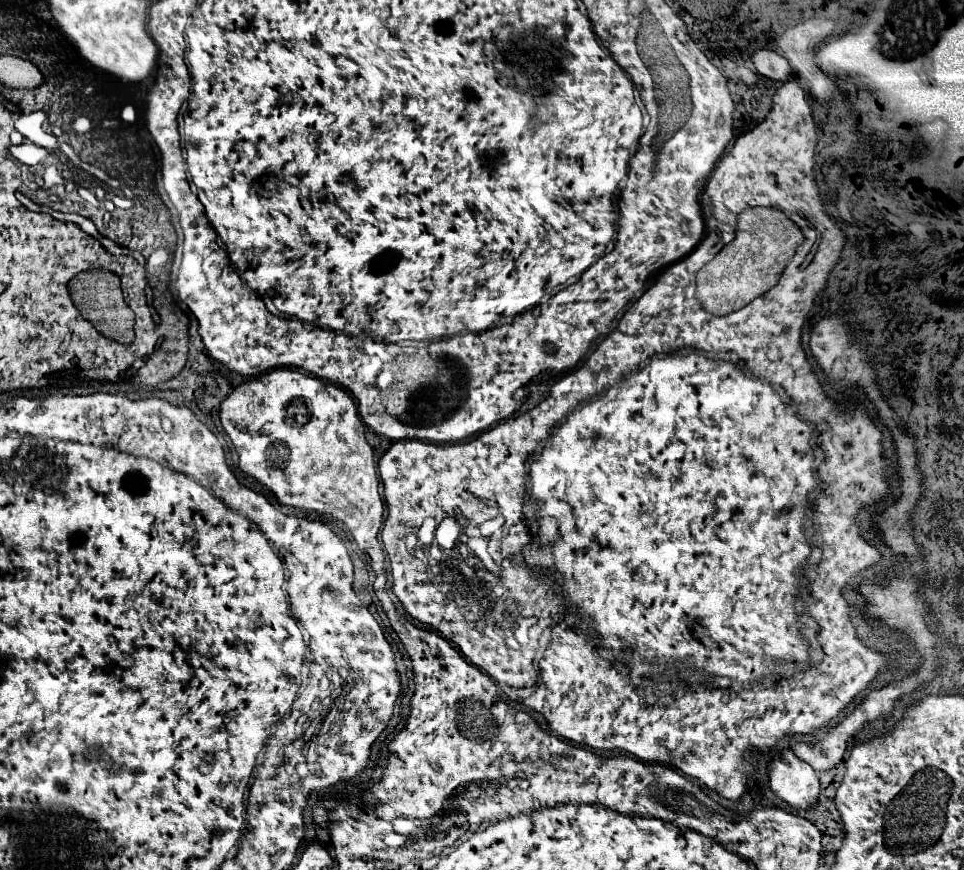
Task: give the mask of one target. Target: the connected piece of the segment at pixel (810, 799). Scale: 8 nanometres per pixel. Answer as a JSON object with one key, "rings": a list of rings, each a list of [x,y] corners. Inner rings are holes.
{"rings":[[[791,749],[783,751],[783,763],[775,759],[769,767],[771,789],[793,809],[815,809],[821,793],[821,781],[815,771],[793,755]]]}

